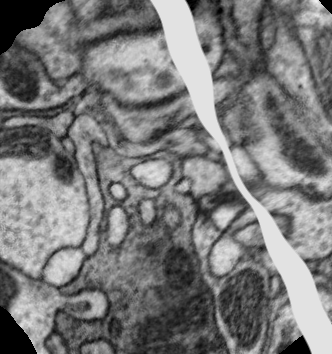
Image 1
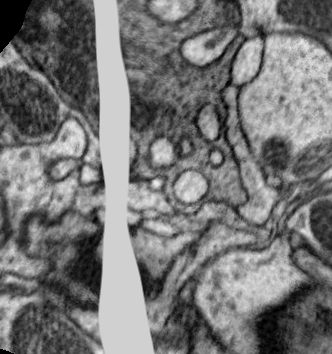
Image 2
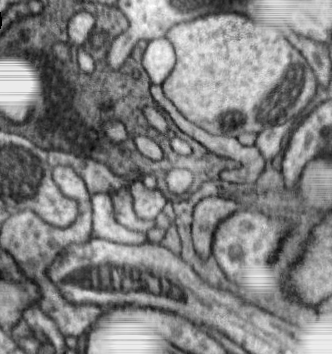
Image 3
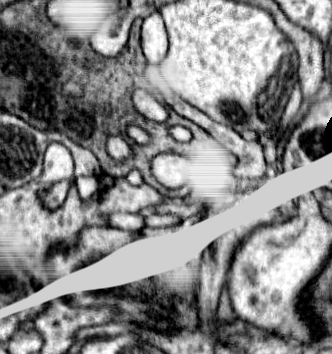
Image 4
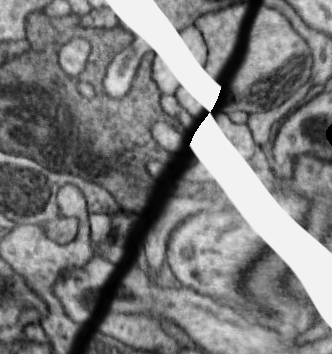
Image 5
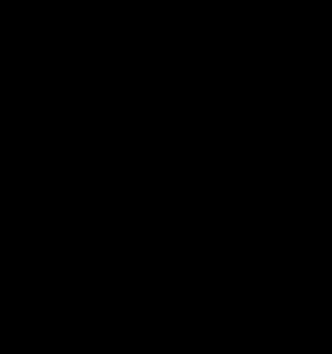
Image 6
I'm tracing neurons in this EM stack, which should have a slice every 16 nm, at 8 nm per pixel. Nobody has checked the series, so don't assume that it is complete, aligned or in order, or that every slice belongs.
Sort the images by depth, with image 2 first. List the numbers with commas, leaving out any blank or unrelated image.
2, 4, 1, 5, 3

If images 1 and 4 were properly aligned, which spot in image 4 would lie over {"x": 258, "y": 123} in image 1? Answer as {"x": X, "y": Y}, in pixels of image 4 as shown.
{"x": 165, "y": 286}

